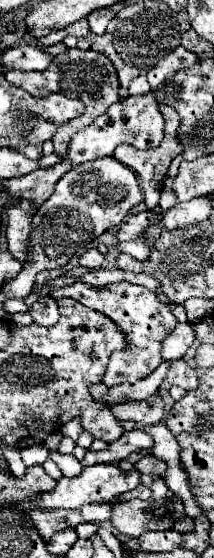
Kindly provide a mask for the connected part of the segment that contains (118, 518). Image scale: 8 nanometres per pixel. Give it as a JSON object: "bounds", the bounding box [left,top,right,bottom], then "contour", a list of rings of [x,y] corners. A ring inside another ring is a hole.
{"bounds":[111,475,185,537],"contour":[[[145,475],[145,485],[151,487],[153,495],[147,501],[139,501],[139,499],[131,499],[131,501],[117,501],[113,503],[113,511],[111,511],[111,525],[127,535],[127,537],[139,537],[145,531],[163,531],[169,529],[175,521],[179,521],[181,517],[185,517],[183,511],[183,501],[171,493],[163,481],[161,475]]]}

